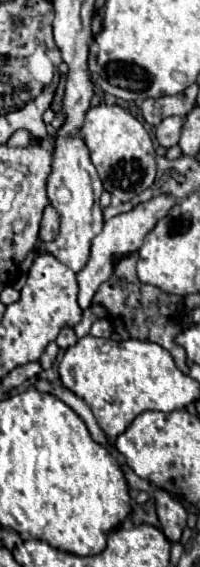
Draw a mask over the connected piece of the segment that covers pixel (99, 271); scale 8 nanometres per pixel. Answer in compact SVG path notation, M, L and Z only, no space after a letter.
M157 196L157 198L151 198L149 202L137 204L131 212L119 214L119 216L115 216L115 218L111 218L111 220L105 222L101 234L95 236L93 242L91 242L91 256L89 256L85 268L77 272L77 282L79 282L79 298L77 300L79 300L79 306L83 310L87 306L91 306L91 298L95 296L95 292L99 290L99 286L113 276L113 266L121 258L127 258L129 254L135 254L141 248L145 236L171 210L173 204L175 204L175 198L173 196Z

